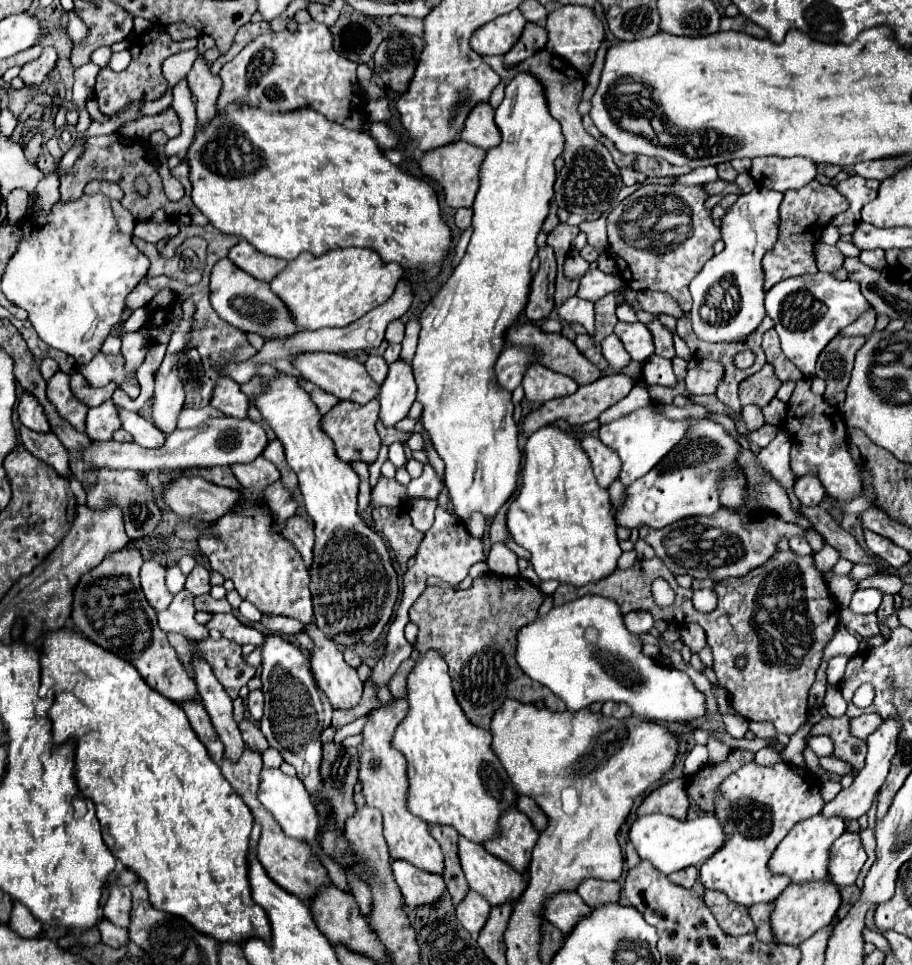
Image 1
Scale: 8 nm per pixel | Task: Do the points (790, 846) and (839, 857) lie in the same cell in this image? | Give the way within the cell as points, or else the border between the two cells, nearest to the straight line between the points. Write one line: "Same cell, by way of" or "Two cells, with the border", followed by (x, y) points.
Two cells, with the border (833, 883), (832, 877), (828, 872), (831, 847), (846, 830)

